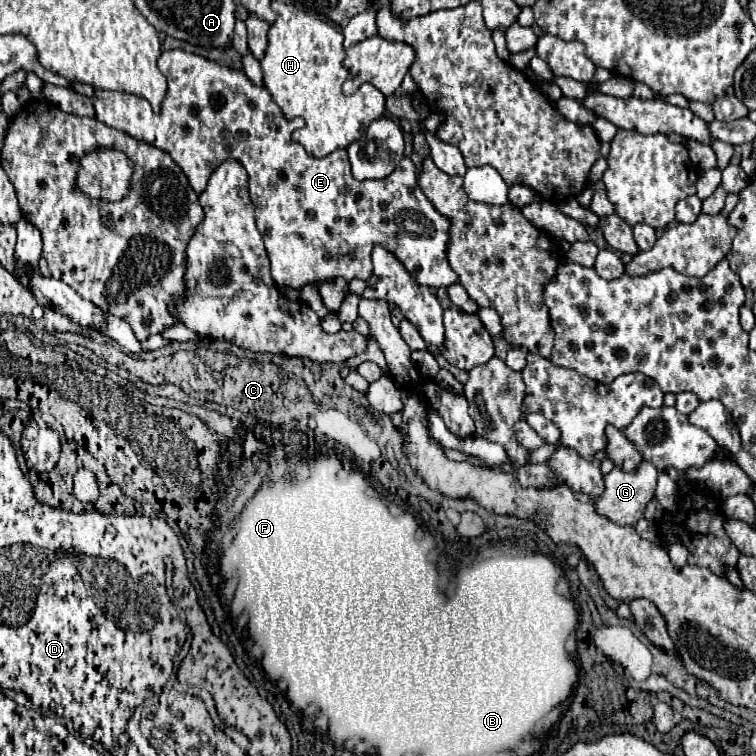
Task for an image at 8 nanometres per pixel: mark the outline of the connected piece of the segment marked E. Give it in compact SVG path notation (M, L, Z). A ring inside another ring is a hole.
M181 48L163 50L159 56L159 66L169 84L159 114L153 114L145 98L129 92L109 92L95 88L95 94L91 96L95 118L111 128L127 132L137 140L145 140L169 152L181 166L181 170L189 178L191 188L197 194L205 192L205 184L209 182L209 176L213 174L217 164L223 164L225 160L241 162L249 174L247 184L251 204L255 208L257 228L265 240L265 248L271 260L271 276L277 286L299 290L305 284L339 276L345 280L369 280L371 250L377 244L393 252L419 284L439 288L457 282L457 274L451 270L445 254L449 220L433 208L433 204L417 186L415 166L407 156L387 178L359 182L351 174L351 164L345 148L339 148L325 158L311 158L301 144L293 142L291 132L297 128L297 122L287 122L279 106L271 100L269 92L261 86L255 86L245 76L245 72L221 66L219 62L185 52Z

